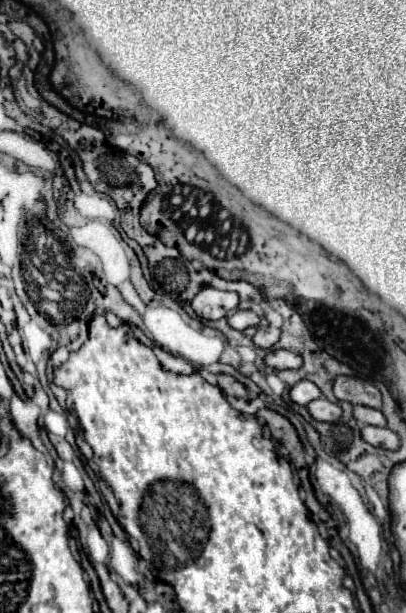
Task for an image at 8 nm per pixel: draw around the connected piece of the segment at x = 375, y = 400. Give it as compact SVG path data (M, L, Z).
M341 375L335 379L333 391L339 401L349 401L351 405L365 405L371 409L381 409L381 393L369 381Z

